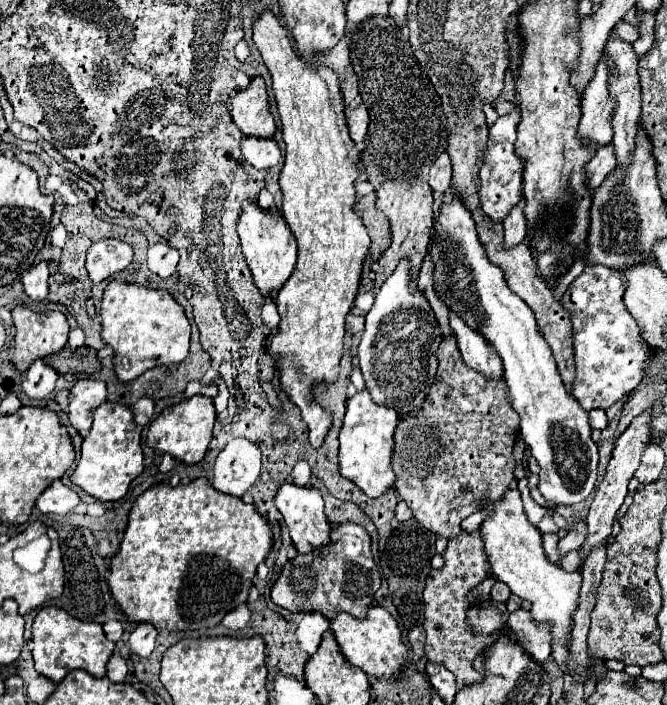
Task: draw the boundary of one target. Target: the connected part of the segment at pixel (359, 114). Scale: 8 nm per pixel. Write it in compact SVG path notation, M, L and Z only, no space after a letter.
M359 105L357 109L353 109L347 117L347 123L349 123L349 133L351 133L351 139L355 143L363 141L365 135L367 135L367 125L369 125L369 113L367 113L367 107L365 105Z

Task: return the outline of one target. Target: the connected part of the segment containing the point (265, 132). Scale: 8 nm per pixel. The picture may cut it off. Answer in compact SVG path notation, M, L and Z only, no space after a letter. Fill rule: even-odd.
M255 77L245 91L239 91L231 99L231 103L233 123L243 131L243 135L261 139L271 139L275 135L275 121L267 101L265 81L261 77Z

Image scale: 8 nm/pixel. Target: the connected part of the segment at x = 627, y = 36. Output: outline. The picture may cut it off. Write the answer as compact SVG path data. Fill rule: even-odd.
M619 21L615 27L613 27L613 31L611 31L611 35L609 37L621 37L621 41L629 41L629 43L633 43L637 37L639 37L639 29L635 27L635 25L629 25L629 23L625 23L625 21Z

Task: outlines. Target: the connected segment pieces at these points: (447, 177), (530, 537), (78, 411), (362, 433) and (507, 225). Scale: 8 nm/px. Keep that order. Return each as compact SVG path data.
M443 153L431 167L429 173L429 185L433 187L435 193L435 203L441 201L441 195L451 187L451 161L449 155Z
M505 491L499 501L485 503L483 509L489 511L485 521L481 523L481 539L485 543L491 575L503 581L511 589L511 593L531 601L531 615L537 623L553 625L553 659L559 669L569 675L569 641L573 629L573 613L579 605L581 575L577 571L567 573L559 565L551 565L547 561L541 545L541 533L527 521L519 491Z
M79 379L69 391L69 421L85 437L93 423L93 411L105 401L107 389L103 381Z
M359 391L355 397L347 401L347 413L345 421L339 433L339 473L353 481L365 495L369 497L381 497L385 491L395 487L397 475L391 467L391 455L393 455L393 433L397 429L399 415L395 409L387 409L383 405L377 405L369 391Z
M521 199L509 213L509 217L503 221L503 229L505 229L505 245L509 245L509 249L513 245L519 245L525 241L527 235L527 225L525 225L525 213L523 213L525 201Z

